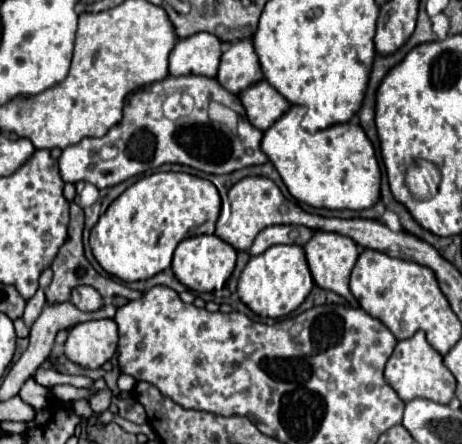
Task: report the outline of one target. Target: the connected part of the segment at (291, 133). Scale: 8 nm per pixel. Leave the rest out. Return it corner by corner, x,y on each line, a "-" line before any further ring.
291,105
261,139
261,149
279,171
289,193
311,207
325,209
353,209
361,211
373,207
379,199
381,171
375,159
375,149
365,131
355,123
331,125
317,133
305,131
299,123
303,117
301,105

